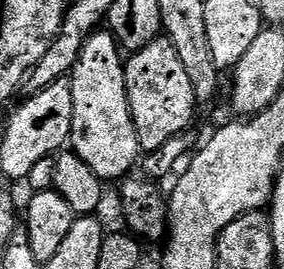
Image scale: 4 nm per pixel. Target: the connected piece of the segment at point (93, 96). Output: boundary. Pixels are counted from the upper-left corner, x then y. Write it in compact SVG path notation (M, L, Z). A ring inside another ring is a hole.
M99 29L90 35L69 81L74 102L69 146L103 181L127 178L133 172L130 170L139 166L140 148L128 101L124 55L109 30Z

